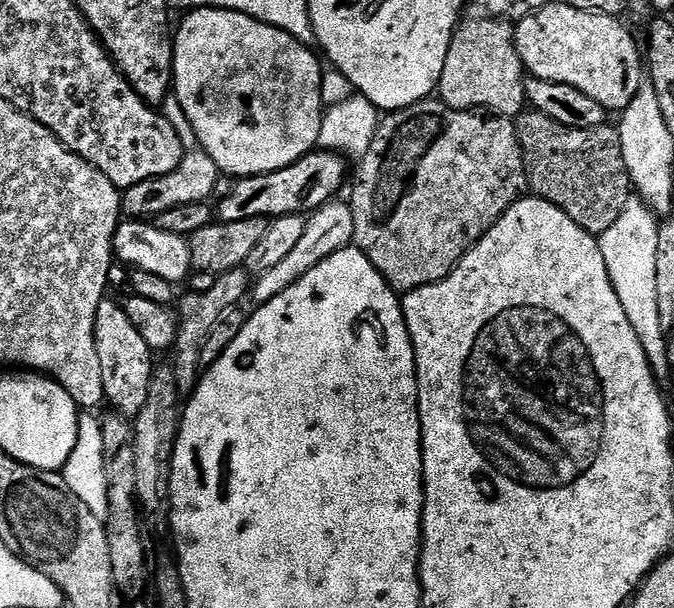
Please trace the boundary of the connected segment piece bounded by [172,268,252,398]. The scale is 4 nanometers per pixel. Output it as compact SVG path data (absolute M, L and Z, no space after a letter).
M235 268L234 271L228 271L224 273L219 273L213 280L214 286L208 290L204 290L202 292L190 292L186 295L184 293L179 297L177 306L176 306L176 313L179 318L179 326L178 326L178 334L175 336L175 342L172 347L172 355L174 354L174 362L172 362L172 369L175 374L175 380L176 380L176 385L178 386L178 390L180 392L181 397L188 397L195 392L196 385L198 383L198 377L200 374L200 367L199 367L199 362L200 362L200 356L201 356L201 346L202 342L206 340L206 335L210 332L210 329L212 326L214 326L215 320L219 317L219 315L222 314L223 311L228 310L230 308L235 308L237 307L242 301L240 301L244 296L245 298L249 295L251 285L252 285L252 278L251 275L244 269L244 268Z

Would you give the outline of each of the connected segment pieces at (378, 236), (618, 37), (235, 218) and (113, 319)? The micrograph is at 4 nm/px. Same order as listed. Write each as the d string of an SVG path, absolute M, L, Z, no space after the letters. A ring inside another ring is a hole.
M439 98L419 100L414 106L406 106L397 112L389 112L379 121L377 132L374 134L370 148L355 165L356 177L351 177L352 200L350 207L354 214L354 234L352 239L355 247L360 249L370 262L382 274L382 278L392 289L398 293L413 292L422 286L430 286L442 278L446 278L458 266L458 262L466 255L477 242L529 191L527 168L524 165L523 148L520 145L519 134L516 125L511 119L495 114L485 114L480 110L458 110L441 102Z
M549 2L545 8L523 16L515 25L516 49L531 75L546 82L566 82L566 86L574 86L574 90L590 94L590 98L594 98L594 102L601 104L609 113L620 114L626 106L630 106L630 102L634 102L634 94L638 94L646 80L641 45L640 48L636 45L635 38L628 33L628 28L622 21L623 19L615 16L578 10L567 2Z
M313 150L307 152L298 162L282 170L267 172L261 176L246 176L235 181L233 189L226 198L218 202L218 216L223 222L242 222L242 218L263 216L298 216L311 214L329 203L340 187L345 187L345 157L332 151Z
M105 298L98 306L98 314L94 318L94 342L96 343L96 364L102 366L102 386L104 387L104 400L110 405L111 411L119 412L120 415L129 418L136 417L146 406L146 394L150 394L150 378L154 371L154 353L146 346L146 338L138 334L134 322L126 314L123 303L118 299Z

